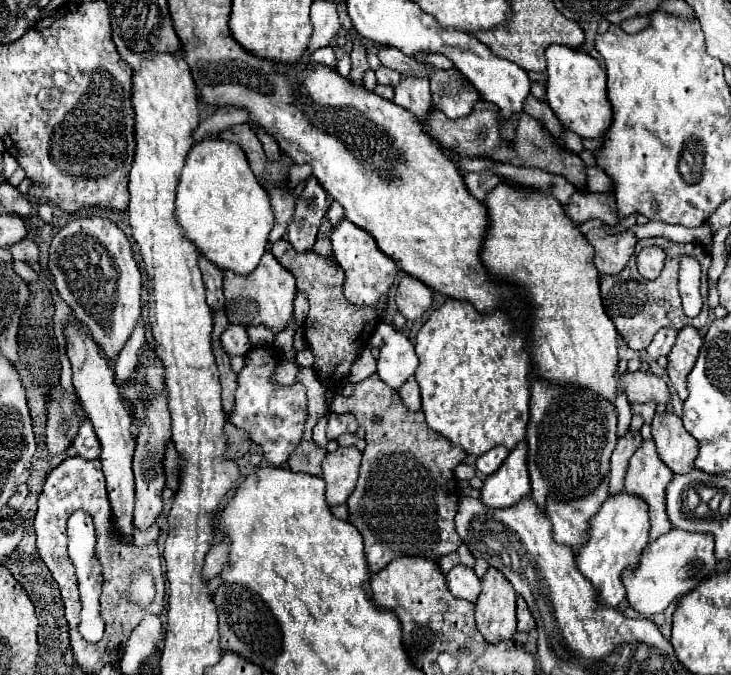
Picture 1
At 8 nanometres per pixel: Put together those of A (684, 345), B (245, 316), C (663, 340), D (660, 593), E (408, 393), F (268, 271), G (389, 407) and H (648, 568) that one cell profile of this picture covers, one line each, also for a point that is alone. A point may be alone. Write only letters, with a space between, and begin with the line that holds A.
A
B F
C
D H
E
G

